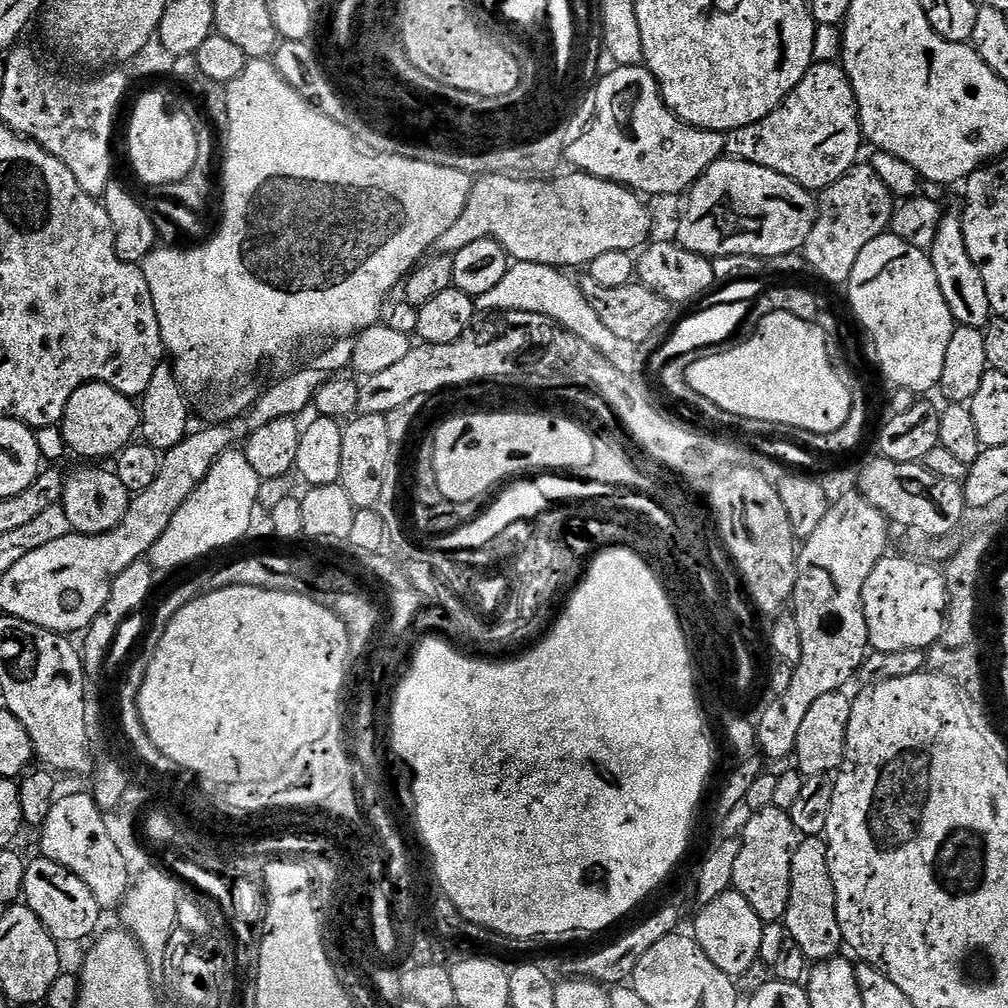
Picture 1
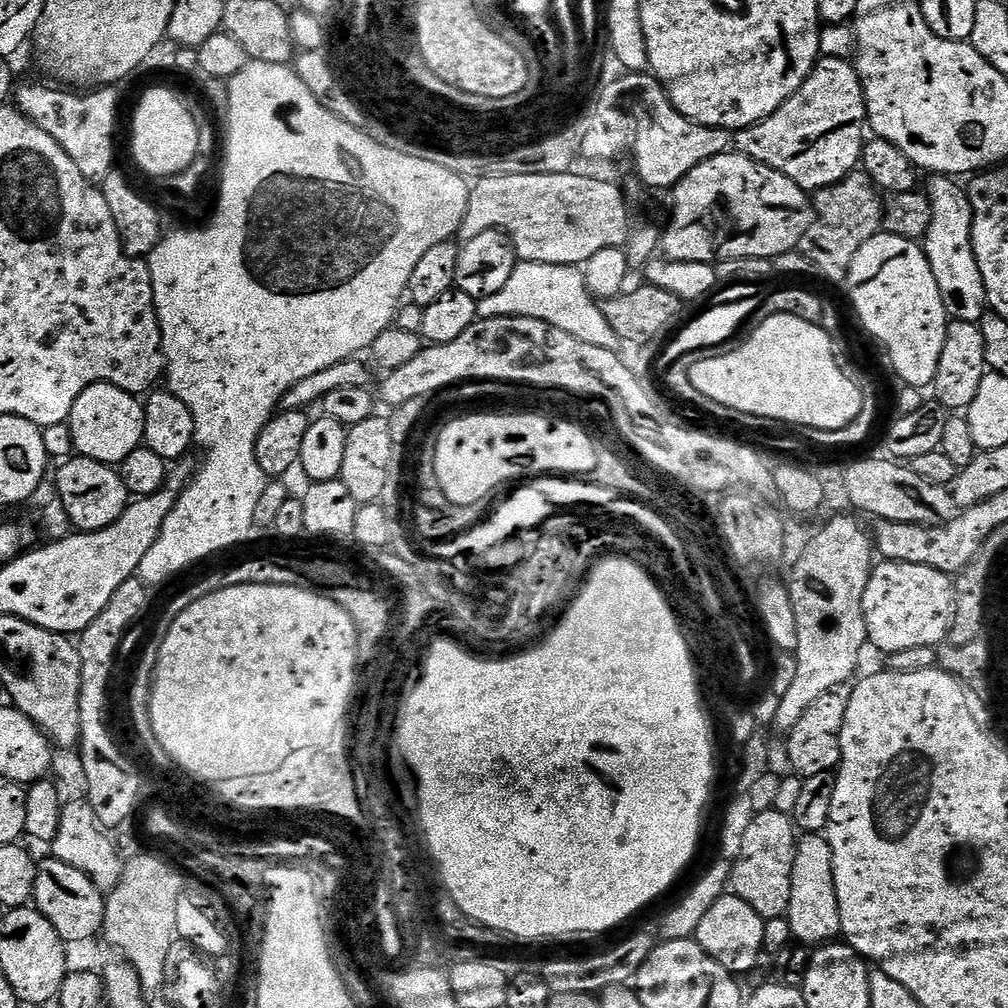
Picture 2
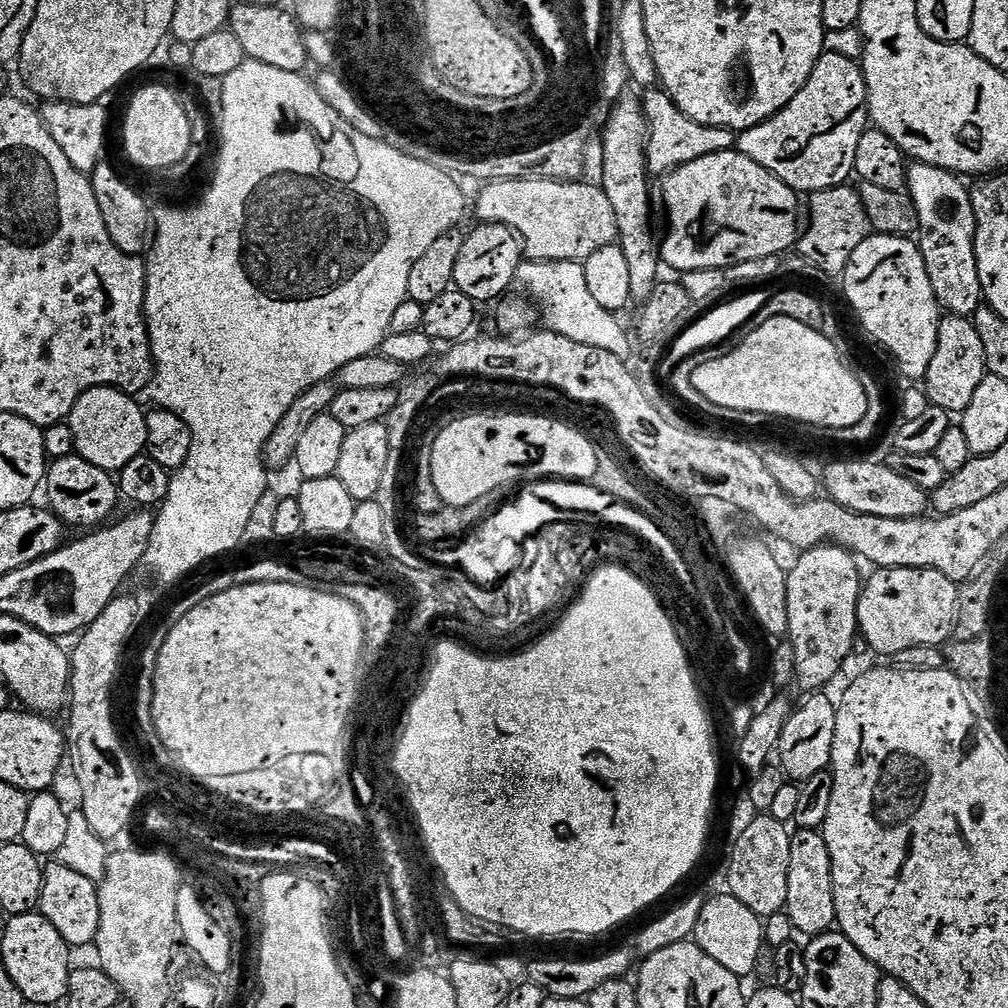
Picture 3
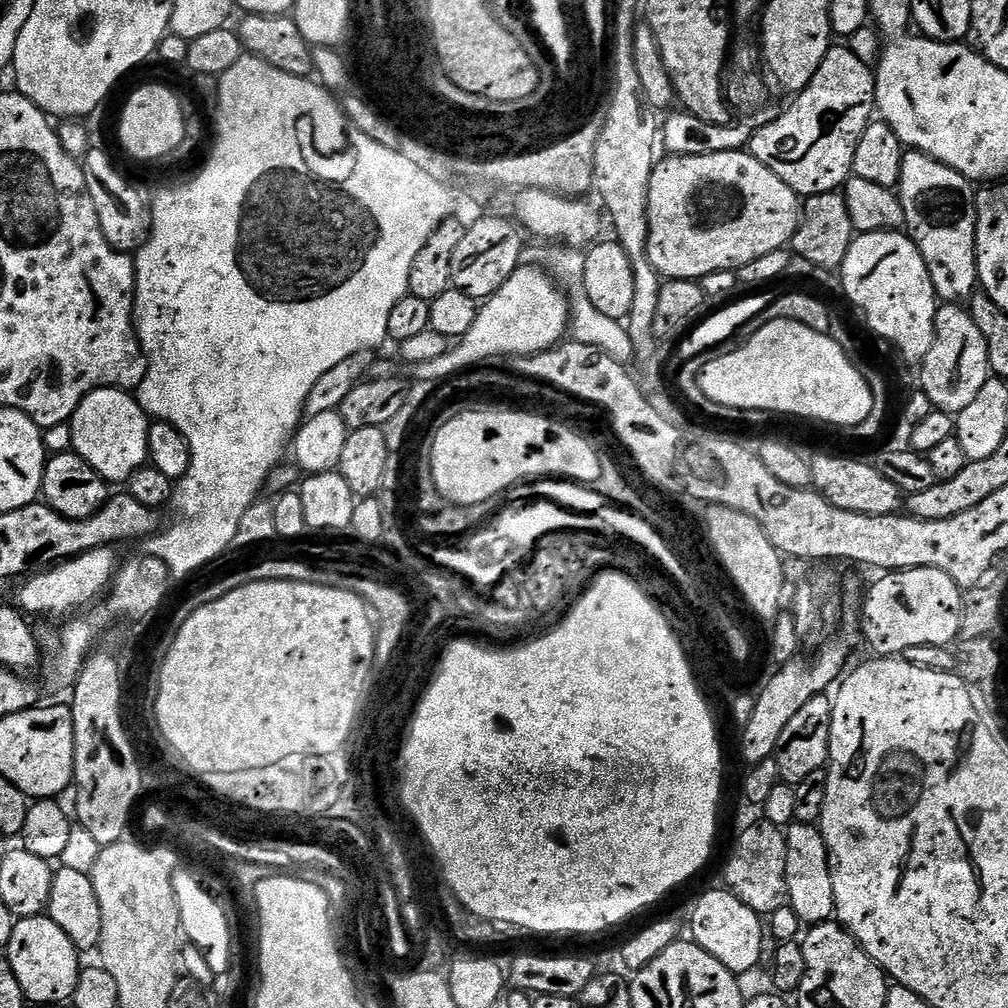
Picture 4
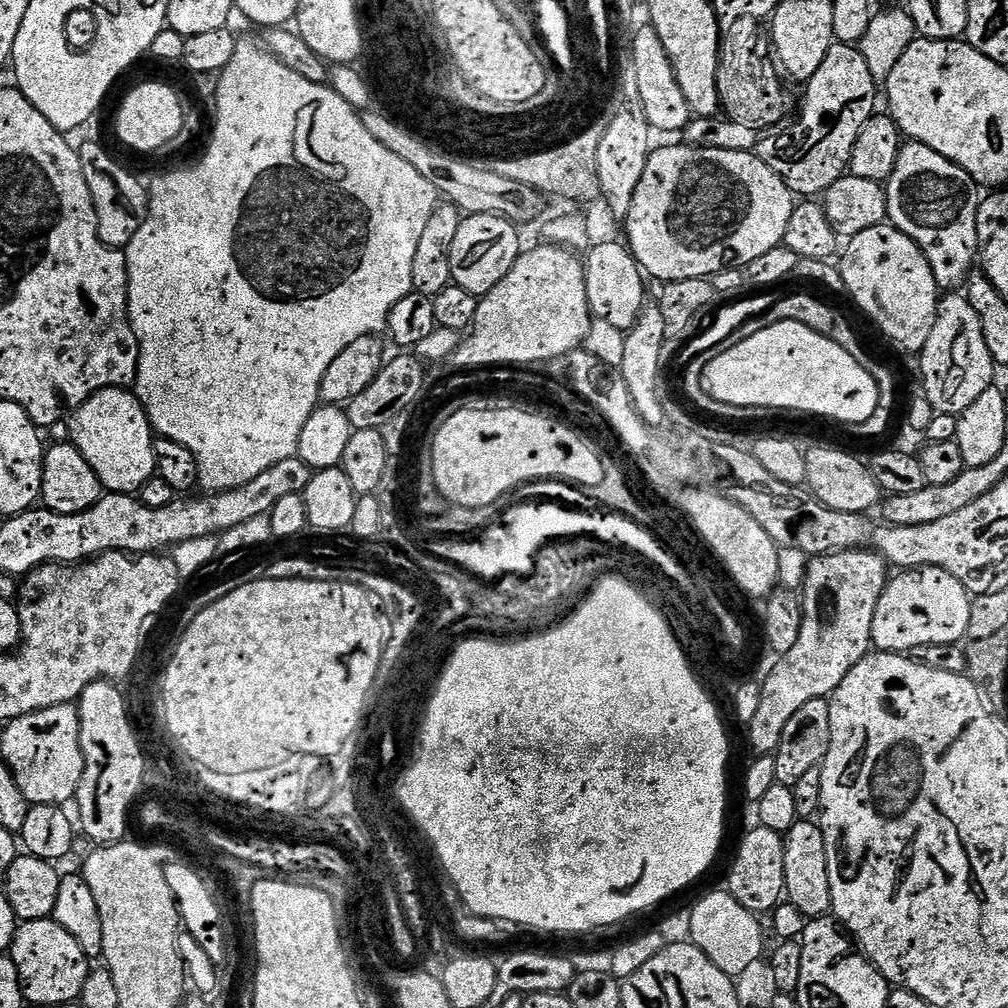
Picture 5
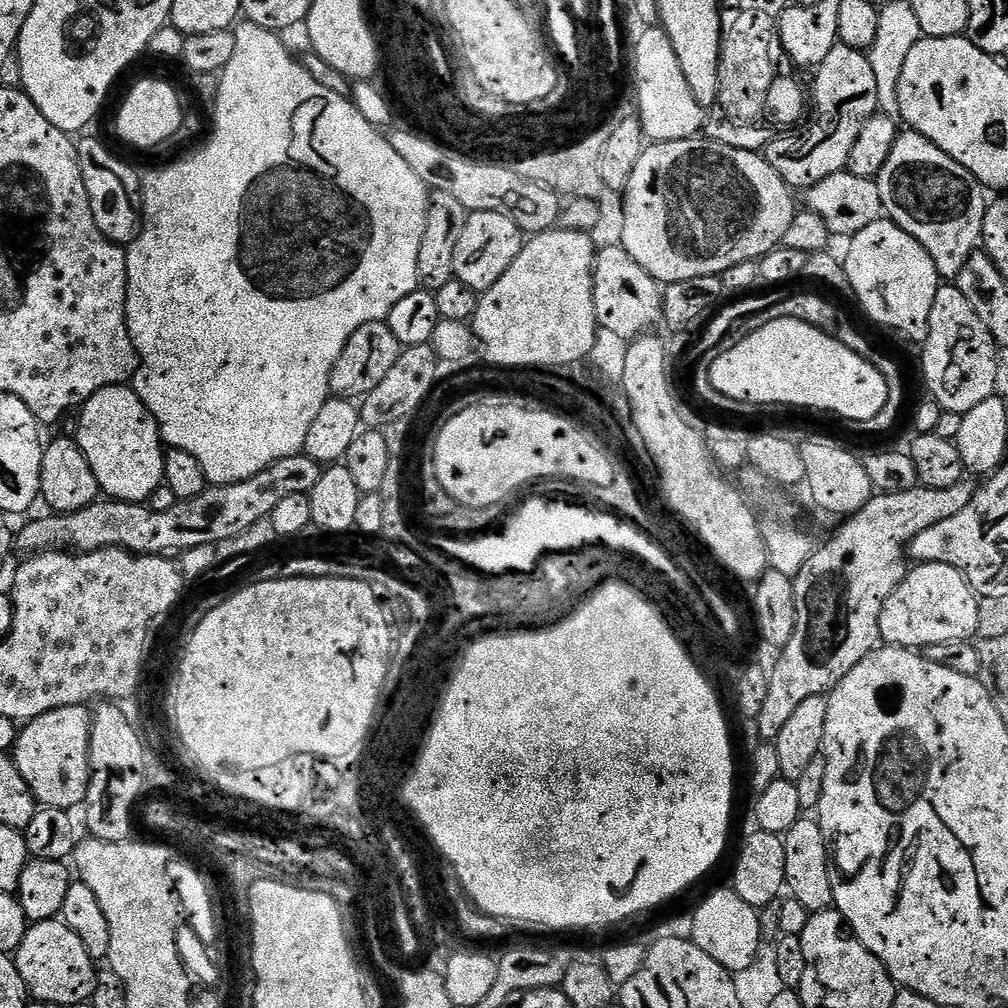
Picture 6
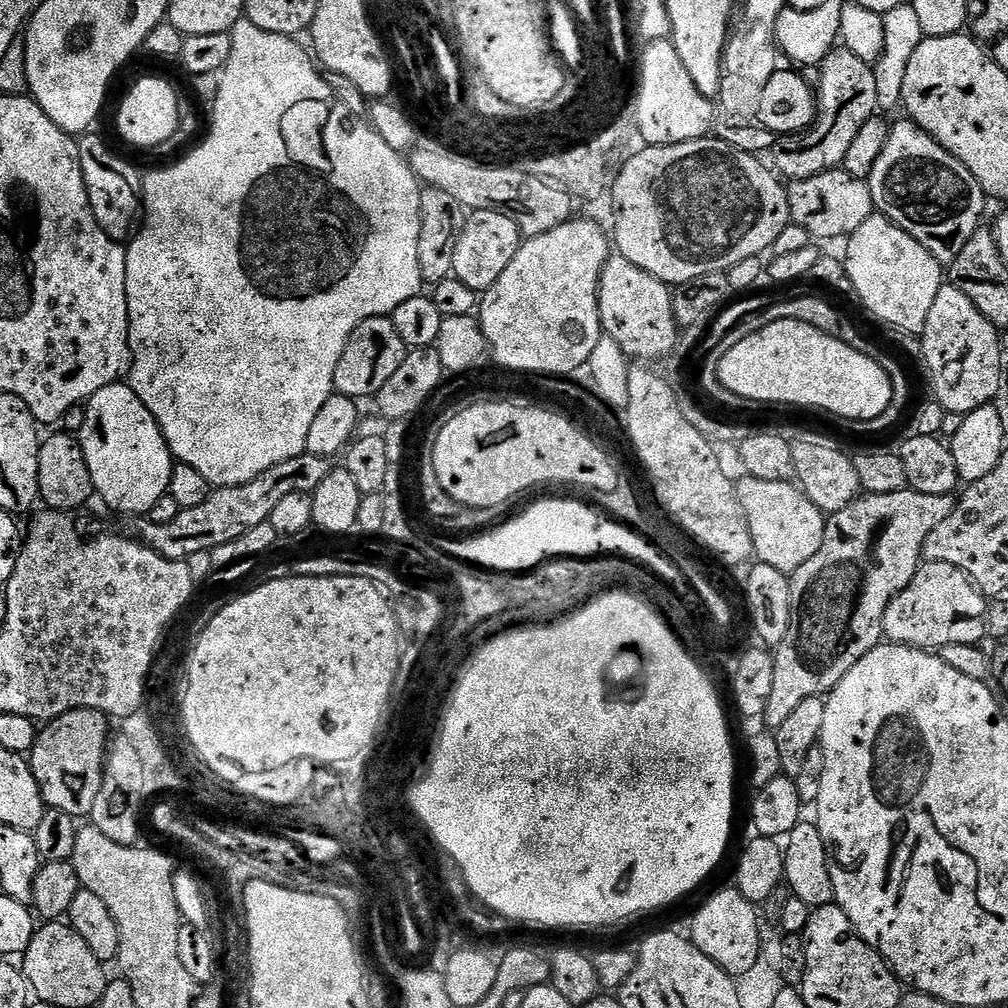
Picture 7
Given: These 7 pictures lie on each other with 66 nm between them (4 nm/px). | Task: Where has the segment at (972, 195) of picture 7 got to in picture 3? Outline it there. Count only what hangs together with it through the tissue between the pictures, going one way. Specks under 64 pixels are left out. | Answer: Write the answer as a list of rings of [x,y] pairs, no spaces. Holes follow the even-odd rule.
[[[916,162],[909,167],[906,191],[914,202],[914,210],[918,210],[918,243],[936,300],[947,315],[972,318],[982,307],[984,291],[976,265],[976,219],[972,194],[969,185],[963,182],[957,173]]]

